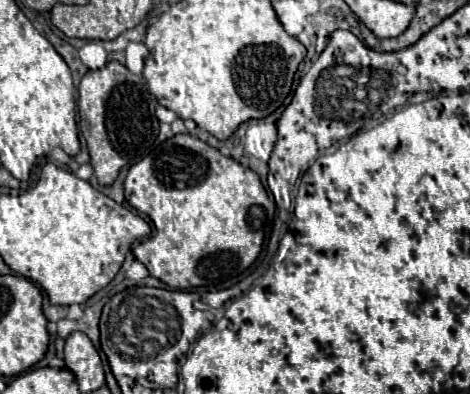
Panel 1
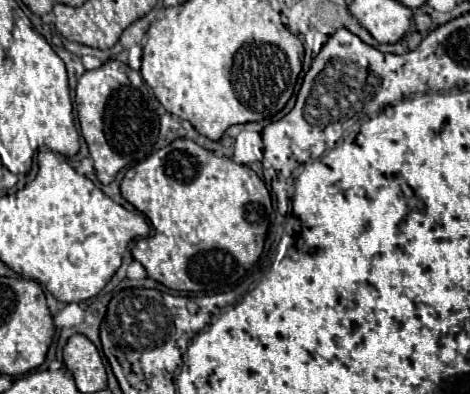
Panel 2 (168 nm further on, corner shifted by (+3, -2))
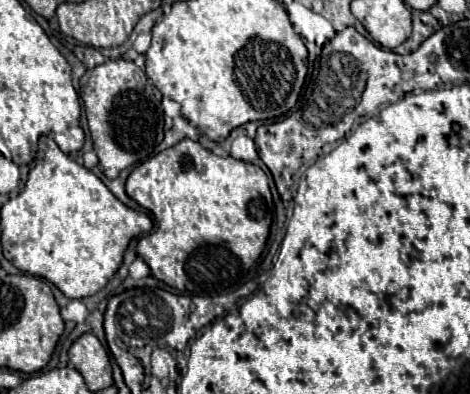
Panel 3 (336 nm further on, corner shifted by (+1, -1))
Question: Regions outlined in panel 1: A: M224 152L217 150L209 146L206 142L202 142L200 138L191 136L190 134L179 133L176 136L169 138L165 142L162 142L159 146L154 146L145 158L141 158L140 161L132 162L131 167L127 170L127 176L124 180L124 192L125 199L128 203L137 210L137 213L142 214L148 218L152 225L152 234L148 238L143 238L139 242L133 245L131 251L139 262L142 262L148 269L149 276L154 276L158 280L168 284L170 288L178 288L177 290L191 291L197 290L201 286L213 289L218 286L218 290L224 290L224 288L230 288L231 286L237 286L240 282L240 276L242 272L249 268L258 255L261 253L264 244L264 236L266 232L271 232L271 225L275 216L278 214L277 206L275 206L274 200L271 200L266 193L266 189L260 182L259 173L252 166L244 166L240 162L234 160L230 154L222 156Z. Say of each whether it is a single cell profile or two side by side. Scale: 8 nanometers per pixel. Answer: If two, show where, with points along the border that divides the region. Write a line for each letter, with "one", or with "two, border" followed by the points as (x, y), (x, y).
A: one

